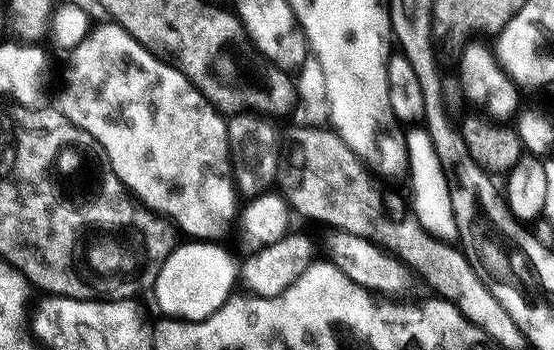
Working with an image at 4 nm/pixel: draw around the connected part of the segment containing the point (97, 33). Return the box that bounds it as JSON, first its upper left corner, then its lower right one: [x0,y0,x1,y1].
[57,21,240,241]

